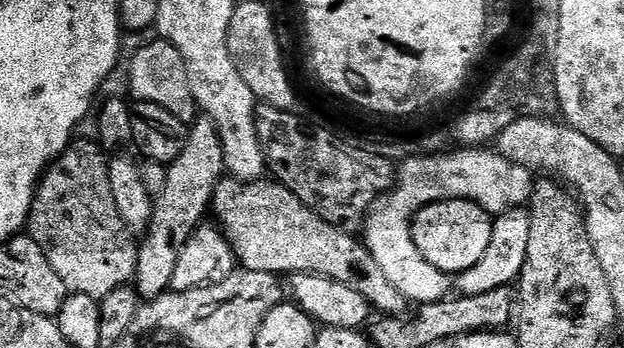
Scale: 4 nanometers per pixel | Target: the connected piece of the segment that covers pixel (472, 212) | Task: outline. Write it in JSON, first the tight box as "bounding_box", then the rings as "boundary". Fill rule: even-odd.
{"bounding_box":[412,198,493,276],"boundary":[[[447,198],[445,202],[432,202],[429,206],[422,207],[412,220],[412,239],[418,252],[422,252],[422,256],[430,265],[449,276],[463,275],[464,271],[469,270],[471,266],[477,266],[486,248],[490,248],[493,233],[493,215],[481,208],[478,203],[468,202],[465,198]]]}

